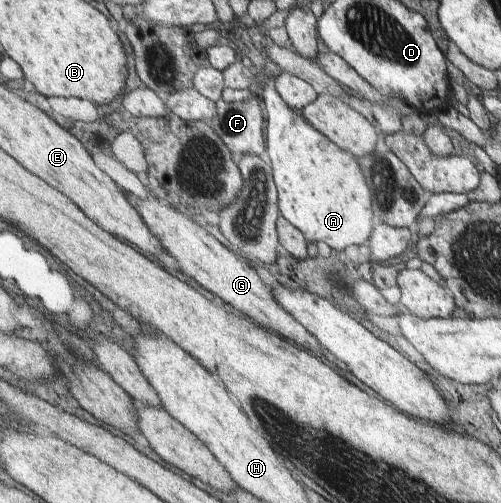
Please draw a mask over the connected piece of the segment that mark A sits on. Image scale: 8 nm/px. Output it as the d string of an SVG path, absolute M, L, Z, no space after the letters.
M264 77L267 79L265 83L262 82L261 98L268 113L264 142L267 144L266 157L271 161L273 178L279 191L279 212L306 236L308 242L324 242L333 252L346 250L352 245L368 244L379 222L372 212L370 188L367 187L368 182L358 158L341 150L331 139L316 130L304 118L303 112L288 106L275 86L276 78Z

